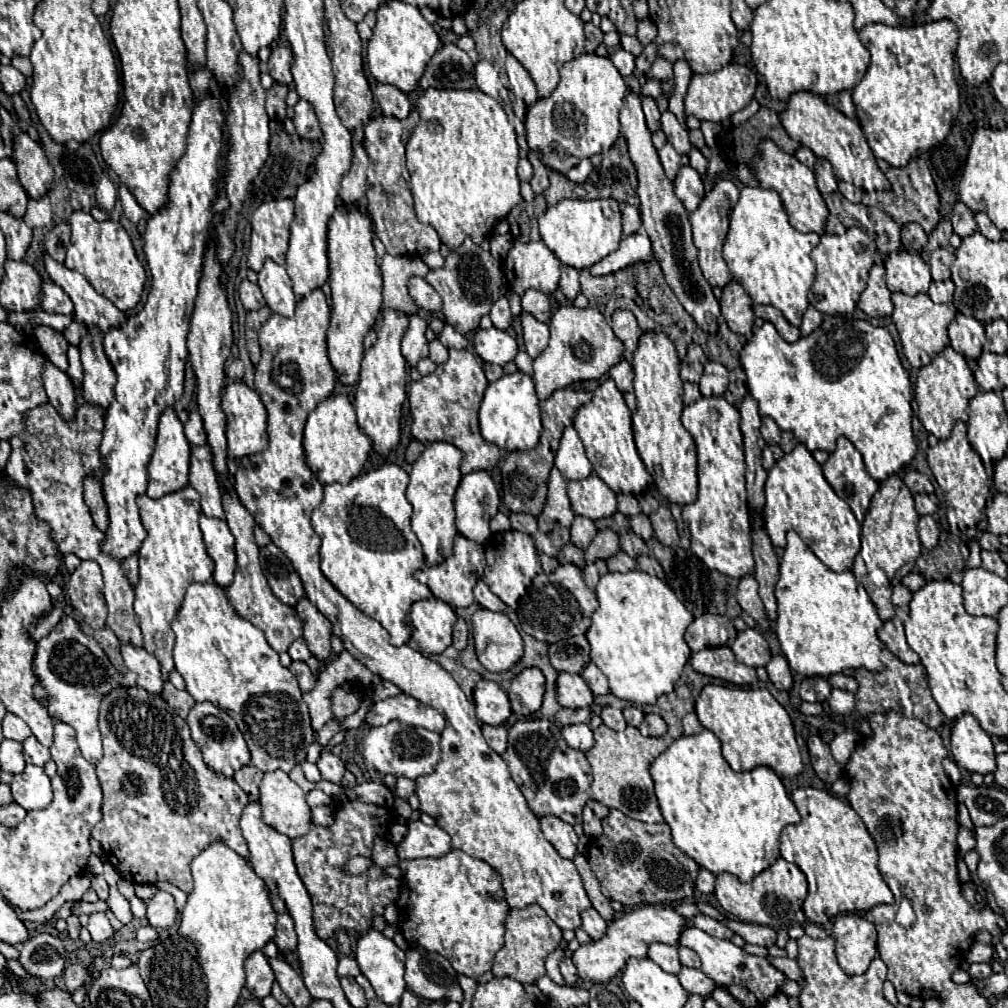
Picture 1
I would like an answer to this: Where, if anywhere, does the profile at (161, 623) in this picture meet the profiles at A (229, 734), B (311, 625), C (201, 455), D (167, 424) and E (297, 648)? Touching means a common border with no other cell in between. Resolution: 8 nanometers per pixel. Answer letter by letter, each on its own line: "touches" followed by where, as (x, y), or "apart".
A: apart
B: apart
C: touches (197, 495)
D: touches (165, 494)
E: apart

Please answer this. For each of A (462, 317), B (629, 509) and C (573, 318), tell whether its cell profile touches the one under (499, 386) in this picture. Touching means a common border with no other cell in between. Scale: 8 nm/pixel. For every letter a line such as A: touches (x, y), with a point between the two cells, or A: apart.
A: apart
B: apart
C: touches (535, 388)

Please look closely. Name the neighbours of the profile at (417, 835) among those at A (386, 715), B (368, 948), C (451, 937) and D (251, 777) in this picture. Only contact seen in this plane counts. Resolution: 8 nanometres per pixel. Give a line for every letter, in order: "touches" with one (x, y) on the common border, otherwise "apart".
A: apart
B: apart
C: touches (427, 857)
D: apart

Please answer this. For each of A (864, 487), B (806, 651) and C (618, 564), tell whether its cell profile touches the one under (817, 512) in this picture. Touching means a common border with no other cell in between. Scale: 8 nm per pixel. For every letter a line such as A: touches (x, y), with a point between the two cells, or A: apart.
A: touches (839, 496)
B: touches (812, 551)
C: apart

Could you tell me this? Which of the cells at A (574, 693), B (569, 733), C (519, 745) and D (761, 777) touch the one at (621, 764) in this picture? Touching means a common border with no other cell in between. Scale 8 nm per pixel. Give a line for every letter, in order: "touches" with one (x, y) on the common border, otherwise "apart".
A: apart
B: touches (594, 741)
C: touches (592, 775)
D: touches (653, 782)

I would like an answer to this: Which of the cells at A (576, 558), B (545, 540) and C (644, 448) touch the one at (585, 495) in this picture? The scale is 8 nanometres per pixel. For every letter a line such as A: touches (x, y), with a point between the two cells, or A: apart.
A: apart
B: touches (569, 498)
C: apart

